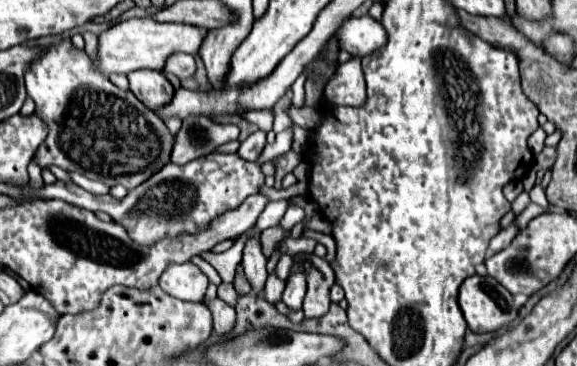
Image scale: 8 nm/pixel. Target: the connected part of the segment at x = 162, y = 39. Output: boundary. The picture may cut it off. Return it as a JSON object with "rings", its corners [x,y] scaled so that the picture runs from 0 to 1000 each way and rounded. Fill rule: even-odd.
{"rings":[[[262,46],[255,52],[220,52],[172,96],[172,161],[161,172],[175,199],[227,199],[237,189],[282,194],[289,161],[300,145],[328,145],[341,150],[359,79],[341,79],[334,68],[317,63],[276,63]]]}

